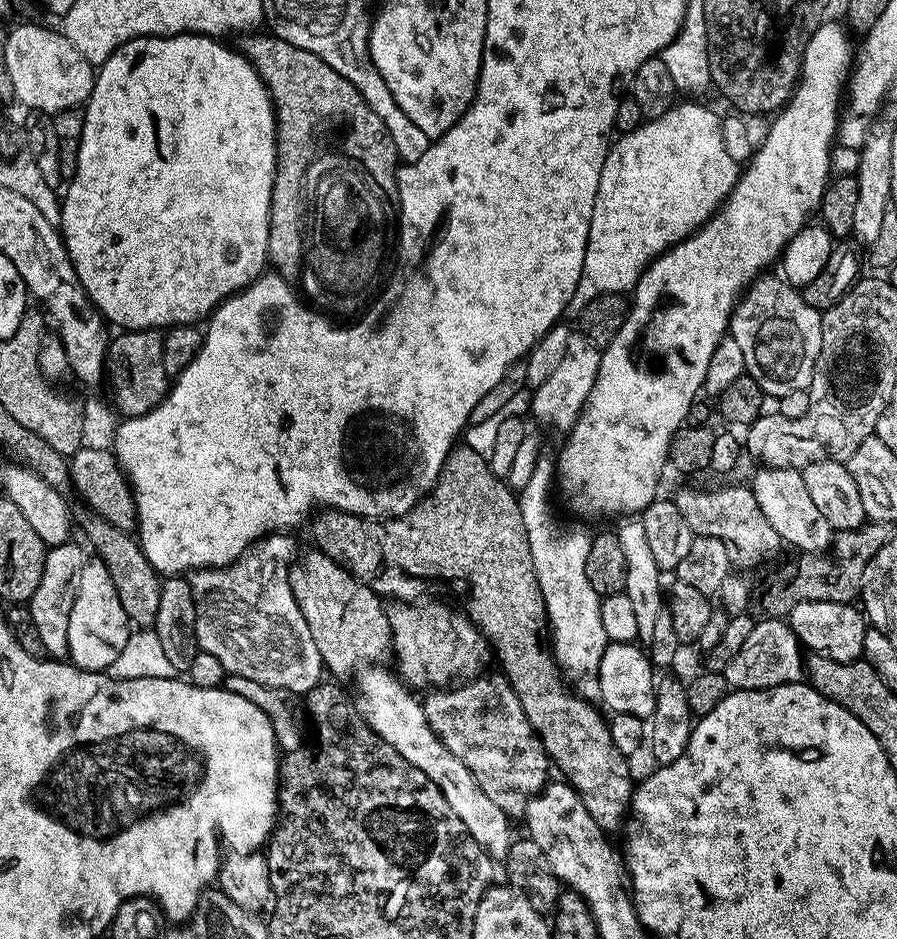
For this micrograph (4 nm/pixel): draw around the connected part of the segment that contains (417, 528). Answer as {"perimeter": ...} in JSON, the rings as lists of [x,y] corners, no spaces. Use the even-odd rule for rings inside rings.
{"perimeter":[[[465,446],[453,447],[436,485],[405,516],[370,520],[336,508],[325,508],[315,513],[311,524],[312,540],[316,543],[313,545],[354,574],[354,578],[370,586],[377,596],[406,604],[425,598],[440,598],[443,592],[453,596],[472,625],[484,635],[485,640],[491,642],[495,659],[496,656],[500,659],[499,671],[524,707],[530,726],[543,740],[549,761],[564,771],[563,779],[580,795],[590,818],[594,818],[594,822],[605,830],[625,823],[634,791],[634,779],[628,769],[629,757],[614,746],[606,716],[596,709],[593,701],[582,700],[572,691],[556,665],[556,657],[546,643],[544,599],[538,586],[534,558],[530,554],[530,538],[522,522],[517,493],[501,477],[492,473],[492,467],[481,455]]]}

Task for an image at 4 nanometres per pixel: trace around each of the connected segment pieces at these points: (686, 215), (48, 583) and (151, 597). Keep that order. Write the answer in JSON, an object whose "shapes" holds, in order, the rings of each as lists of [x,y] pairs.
{"shapes":[[[[684,101],[688,102],[675,103],[660,117],[645,121],[634,131],[621,133],[618,140],[609,145],[595,194],[582,275],[563,315],[567,321],[577,321],[584,308],[602,294],[631,293],[653,259],[687,239],[715,215],[739,180],[740,166],[722,143],[721,117],[704,105],[694,103],[697,101]]],[[[75,542],[54,544],[45,551],[42,582],[38,582],[38,590],[34,590],[32,599],[26,604],[34,626],[38,626],[42,646],[46,646],[48,656],[53,660],[63,661],[68,656],[70,610],[76,601],[76,587],[86,563],[86,555],[84,556],[86,548],[83,543],[80,544]]],[[[86,506],[73,509],[73,523],[82,526],[86,536],[85,541],[94,548],[97,559],[106,566],[110,580],[114,583],[114,590],[118,593],[118,600],[126,614],[129,623],[140,630],[151,629],[158,614],[159,595],[161,593],[161,577],[148,557],[140,547],[139,541],[125,529],[118,528],[106,522],[101,515]]]]}

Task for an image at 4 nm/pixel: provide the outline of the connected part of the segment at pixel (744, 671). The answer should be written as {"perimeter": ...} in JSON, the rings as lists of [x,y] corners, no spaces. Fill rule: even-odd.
{"perimeter":[[[760,618],[750,630],[750,638],[723,670],[729,689],[745,692],[762,690],[783,684],[798,684],[806,676],[806,656],[800,639],[783,619]]]}

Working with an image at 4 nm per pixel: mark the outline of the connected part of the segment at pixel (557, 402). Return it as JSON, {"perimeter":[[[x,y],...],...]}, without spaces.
{"perimeter":[[[578,330],[573,331],[561,365],[550,374],[550,379],[533,391],[531,415],[537,416],[546,427],[557,428],[561,434],[567,433],[574,426],[589,398],[600,366],[601,349]]]}

